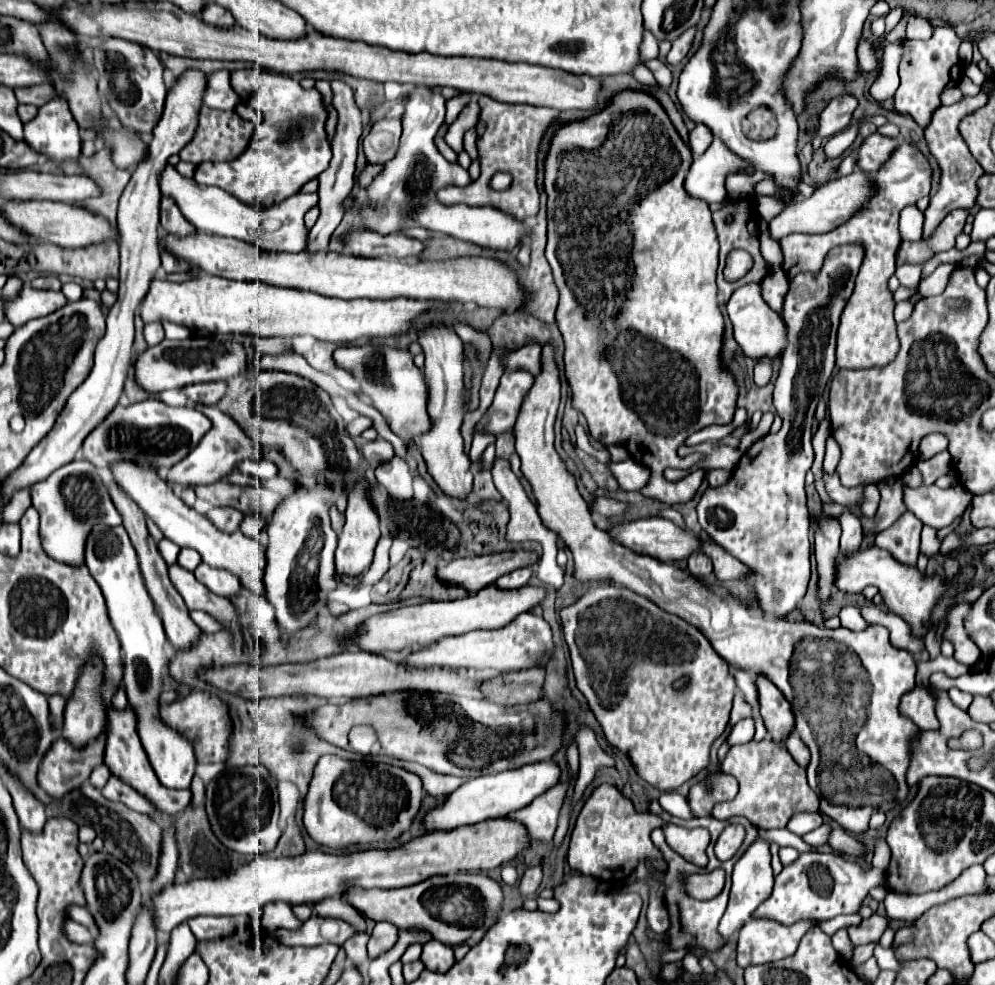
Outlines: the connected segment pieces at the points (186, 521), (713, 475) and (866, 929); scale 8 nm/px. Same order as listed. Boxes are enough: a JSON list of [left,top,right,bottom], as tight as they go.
[[110,461,266,595],[706,469,730,487],[848,913,888,947]]

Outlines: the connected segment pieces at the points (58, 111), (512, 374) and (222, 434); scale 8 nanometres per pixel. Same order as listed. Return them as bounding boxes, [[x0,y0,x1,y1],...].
[[24,97,80,161],[478,369,534,433],[166,403,264,485]]

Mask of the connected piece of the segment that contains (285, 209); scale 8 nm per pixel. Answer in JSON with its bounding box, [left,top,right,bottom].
[158,165,318,251]

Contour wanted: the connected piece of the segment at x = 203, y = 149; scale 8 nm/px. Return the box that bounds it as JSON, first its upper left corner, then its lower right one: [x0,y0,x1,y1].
[178,105,254,165]

